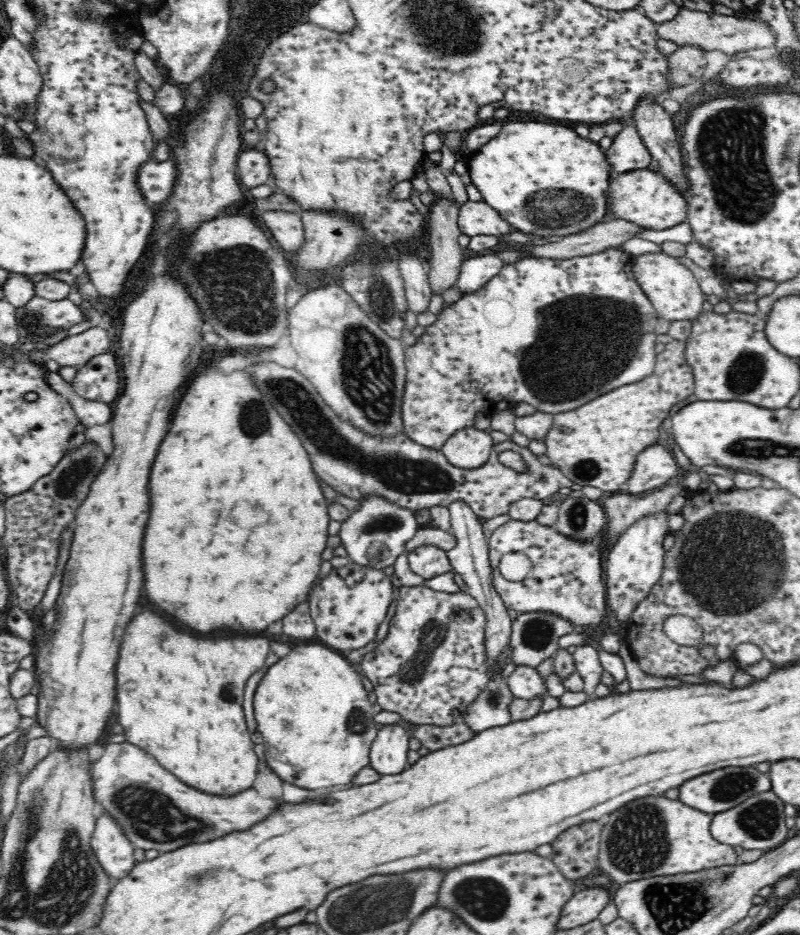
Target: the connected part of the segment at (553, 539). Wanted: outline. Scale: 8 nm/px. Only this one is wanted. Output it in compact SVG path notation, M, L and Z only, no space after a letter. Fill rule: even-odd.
M510 520L500 526L487 540L489 559L494 576L494 588L508 609L519 613L548 612L574 623L594 626L605 615L606 587L603 586L602 552L606 548L606 528L590 543L580 543L546 527L538 520ZM509 552L524 552L531 562L531 576L522 582L510 582L501 576L500 559Z

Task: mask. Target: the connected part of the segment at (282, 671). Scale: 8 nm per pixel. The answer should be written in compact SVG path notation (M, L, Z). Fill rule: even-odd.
M321 643L300 644L290 650L278 664L274 664L264 680L260 680L256 694L254 694L254 716L258 720L258 732L264 736L270 748L276 748L278 754L266 754L268 766L284 780L300 788L318 790L330 786L350 784L352 778L368 764L368 752L378 725L374 722L375 708L368 701L368 691L364 679L352 667L345 656ZM362 710L366 710L366 720L372 722L372 734L358 734L352 732L352 724L346 720L362 720Z

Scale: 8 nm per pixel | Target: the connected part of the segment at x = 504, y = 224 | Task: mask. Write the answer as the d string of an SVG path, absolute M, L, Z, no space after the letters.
M467 201L459 207L457 223L466 236L503 236L514 231L513 226L486 202Z

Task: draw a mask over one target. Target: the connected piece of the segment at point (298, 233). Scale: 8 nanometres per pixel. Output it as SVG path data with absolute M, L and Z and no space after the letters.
M265 211L262 218L287 255L304 246L304 225L299 212Z

